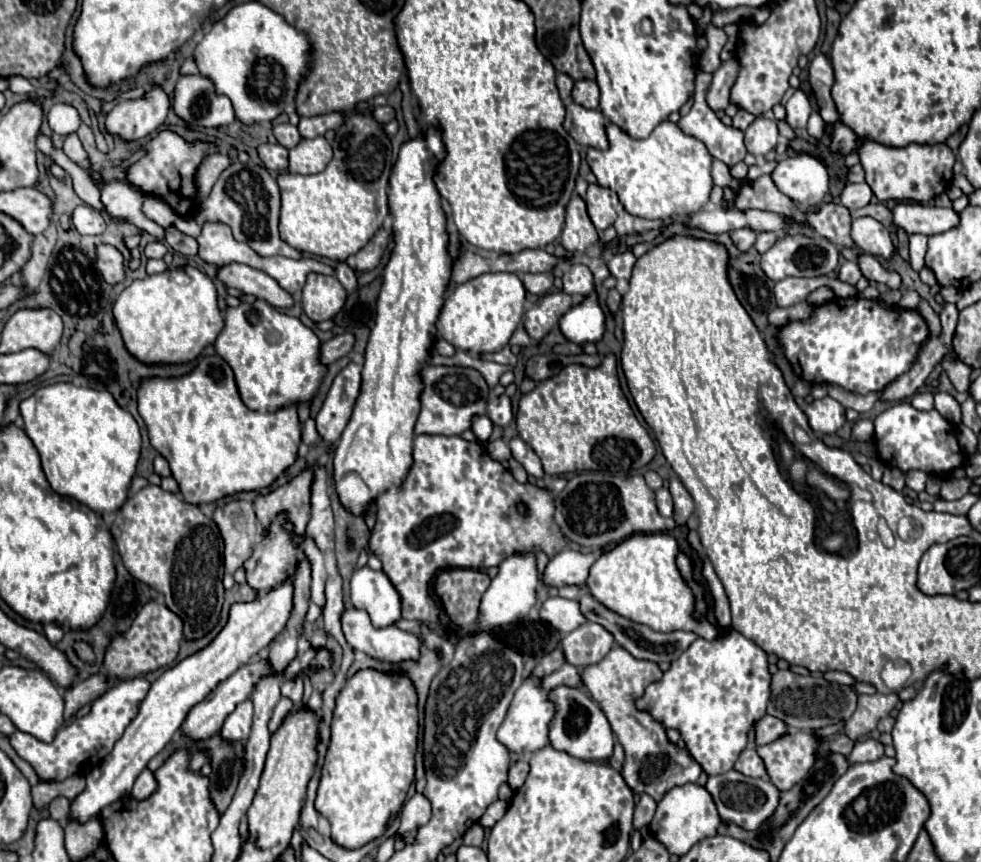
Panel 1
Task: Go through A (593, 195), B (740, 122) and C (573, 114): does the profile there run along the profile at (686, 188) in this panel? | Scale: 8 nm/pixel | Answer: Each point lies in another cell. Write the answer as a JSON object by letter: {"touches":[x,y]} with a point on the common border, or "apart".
{"A":{"touches":[607,188]},"B":"apart","C":{"touches":[607,140]}}

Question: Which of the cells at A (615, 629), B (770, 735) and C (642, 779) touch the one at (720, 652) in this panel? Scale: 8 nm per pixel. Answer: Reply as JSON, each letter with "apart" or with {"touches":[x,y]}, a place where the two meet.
{"A":{"touches":[683,649]},"B":{"touches":[758,722]},"C":{"touches":[645,711]}}

